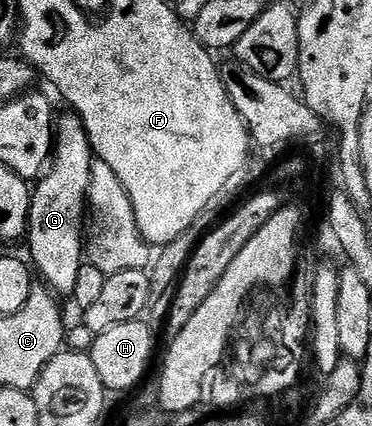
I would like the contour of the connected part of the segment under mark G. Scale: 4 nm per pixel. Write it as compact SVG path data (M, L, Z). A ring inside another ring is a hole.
M71 110L65 111L65 113L65 116L61 115L54 125L54 151L50 157L50 163L34 184L26 245L28 244L29 250L32 251L30 260L39 279L41 276L44 279L41 281L53 292L68 298L71 297L74 282L78 279L78 270L86 262L86 256L84 256L84 212L86 216L90 208L88 191L92 181L94 153L90 146L90 138L86 134L84 124L80 121L79 116Z

